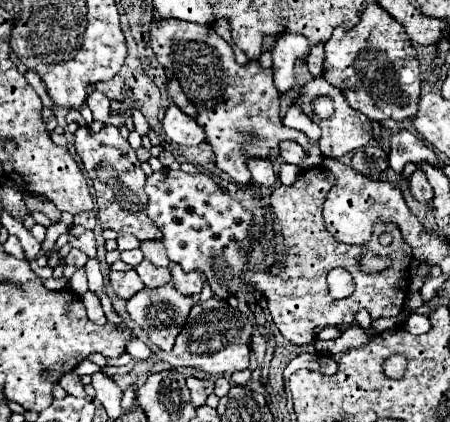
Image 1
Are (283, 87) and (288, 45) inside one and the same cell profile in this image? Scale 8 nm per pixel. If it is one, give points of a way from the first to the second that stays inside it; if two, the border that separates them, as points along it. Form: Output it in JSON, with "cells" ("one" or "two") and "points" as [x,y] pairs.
{"cells":"one","points":[[287,66]]}

